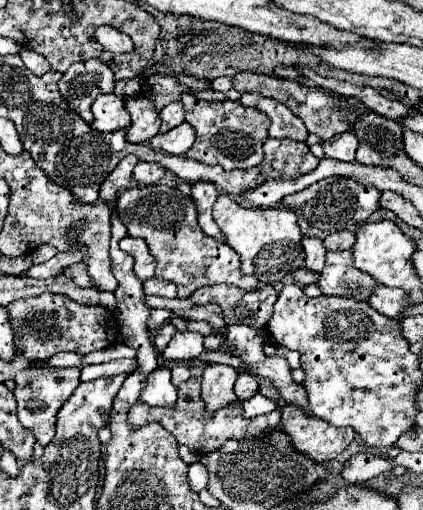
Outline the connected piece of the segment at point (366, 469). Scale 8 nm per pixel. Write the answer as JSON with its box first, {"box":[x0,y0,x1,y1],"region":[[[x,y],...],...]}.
{"box":[341,454,395,484],"region":[[[357,454],[357,456],[351,456],[343,470],[341,470],[341,476],[355,484],[355,482],[367,482],[383,472],[389,472],[391,468],[395,466],[395,462],[391,458],[381,458],[381,456],[375,456],[375,454]]]}

